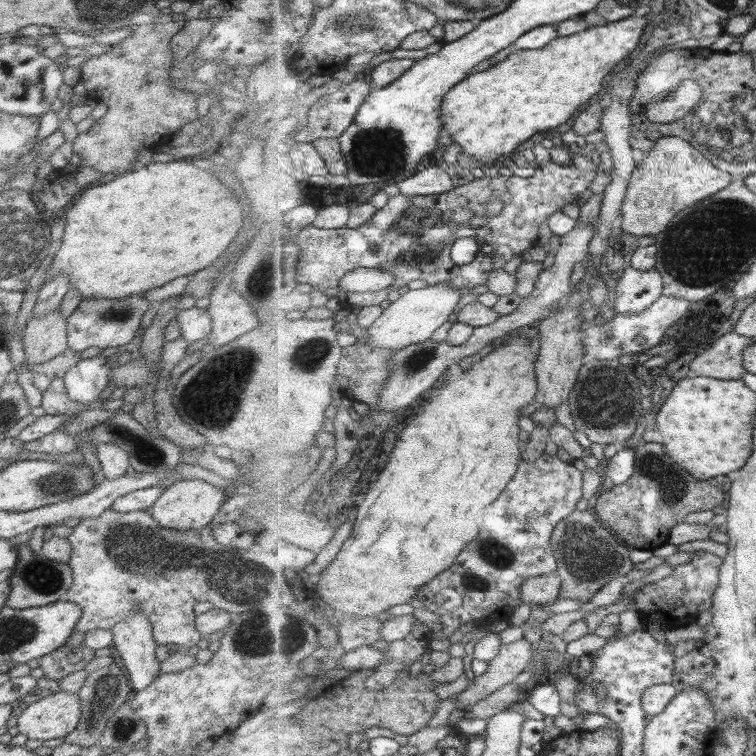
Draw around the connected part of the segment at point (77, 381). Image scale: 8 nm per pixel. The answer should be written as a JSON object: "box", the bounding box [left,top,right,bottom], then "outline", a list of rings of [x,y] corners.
{"box":[63,354,114,404],"outline":[[[102,354],[80,359],[63,376],[70,400],[84,404],[99,400],[100,393],[110,384],[112,367],[114,367],[114,363],[109,361],[109,356]]]}

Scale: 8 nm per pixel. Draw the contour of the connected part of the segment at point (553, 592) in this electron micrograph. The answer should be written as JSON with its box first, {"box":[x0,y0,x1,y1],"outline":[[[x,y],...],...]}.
{"box":[522,573,563,605],"outline":[[[554,573],[533,577],[522,586],[523,604],[552,605],[562,597],[563,578]]]}

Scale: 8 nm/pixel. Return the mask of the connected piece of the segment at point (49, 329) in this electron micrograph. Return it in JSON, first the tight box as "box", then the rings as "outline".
{"box":[24,309,68,365],"outline":[[[59,309],[30,317],[24,331],[24,350],[29,365],[42,364],[64,352],[68,346],[66,319]]]}

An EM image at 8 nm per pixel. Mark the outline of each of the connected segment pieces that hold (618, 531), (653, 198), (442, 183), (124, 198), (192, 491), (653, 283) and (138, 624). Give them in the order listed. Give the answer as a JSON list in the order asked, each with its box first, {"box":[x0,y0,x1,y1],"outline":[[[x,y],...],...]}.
[{"box":[597,441,728,551],"outline":[[[653,441],[638,447],[638,467],[634,477],[622,486],[614,487],[610,492],[597,495],[597,514],[604,525],[608,526],[626,545],[640,550],[654,551],[666,544],[671,544],[673,529],[680,524],[686,523],[686,518],[694,512],[713,511],[721,507],[728,494],[722,479],[714,478],[708,481],[698,480],[694,473],[685,470],[674,458],[668,454],[666,445]]]},{"box":[623,136,734,236],"outline":[[[679,136],[661,138],[653,150],[646,153],[634,171],[624,204],[623,230],[636,236],[658,236],[678,212],[698,204],[700,200],[726,190],[734,181],[733,174],[717,167],[713,160],[691,141]]]},{"box":[398,164,457,196],"outline":[[[441,164],[402,181],[398,186],[406,196],[432,196],[454,190],[457,187],[454,182],[445,165]]]},{"box":[46,161,242,299],"outline":[[[146,161],[139,168],[142,170],[134,170],[134,172],[128,172],[124,176],[120,175],[112,182],[101,183],[98,186],[97,183],[86,185],[86,190],[80,193],[77,200],[65,211],[63,214],[66,217],[65,233],[62,242],[57,246],[55,251],[55,260],[50,266],[48,272],[46,272],[46,279],[52,279],[54,275],[58,273],[68,273],[70,277],[70,286],[76,287],[80,291],[80,295],[84,299],[90,298],[108,298],[116,299],[126,297],[127,295],[140,295],[152,288],[164,286],[164,284],[178,278],[180,276],[193,275],[195,272],[204,268],[210,267],[234,242],[238,234],[238,230],[242,229],[242,208],[240,208],[240,202],[236,198],[236,194],[224,186],[216,176],[212,176],[210,172],[206,170],[200,170],[194,166],[193,161],[188,162],[149,162]]]},{"box":[148,479,227,531],"outline":[[[180,479],[165,488],[164,493],[148,512],[161,528],[198,531],[215,522],[221,506],[227,500],[225,488],[217,488],[202,480]]]},{"box":[615,267,665,314],"outline":[[[628,267],[617,284],[615,312],[640,314],[662,298],[664,289],[665,279],[657,268],[638,270]]]},{"box":[111,614,161,692],"outline":[[[144,614],[128,615],[126,619],[122,619],[114,625],[111,631],[114,635],[112,644],[115,645],[123,659],[134,692],[148,688],[154,680],[158,679],[158,675],[161,673],[160,662],[154,655],[159,644],[154,639],[154,629],[152,629],[150,619]]]}]

